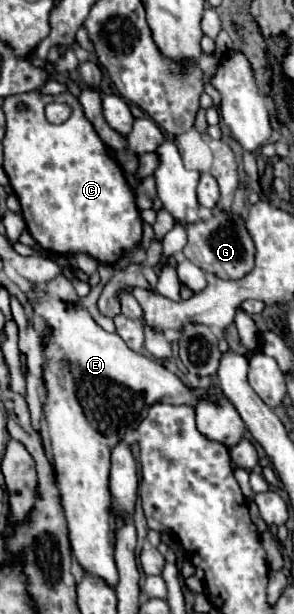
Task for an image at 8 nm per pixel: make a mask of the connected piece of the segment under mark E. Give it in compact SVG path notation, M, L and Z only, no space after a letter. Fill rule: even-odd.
M35 288L33 290L33 298L35 298L35 314L41 316L43 320L43 332L45 328L51 328L51 340L49 344L45 346L45 390L47 390L47 404L45 404L45 410L47 410L47 422L49 422L49 448L51 448L51 456L53 456L53 464L55 464L55 474L57 474L57 486L59 486L59 492L61 492L61 504L63 504L63 510L65 510L65 518L69 522L69 542L71 550L79 562L79 566L91 574L91 576L97 576L101 580L107 582L107 586L115 588L117 586L117 568L113 564L113 536L115 536L115 516L113 516L113 508L111 508L111 494L109 494L109 456L111 456L111 448L125 436L125 430L131 426L131 428L137 428L139 422L147 416L149 408L155 404L155 402L163 402L163 404L175 404L175 406L181 406L181 404L187 404L187 406L195 406L199 400L209 400L209 394L205 390L199 390L199 388L187 388L179 376L175 376L173 372L169 372L161 362L149 358L149 356L143 356L139 352L133 352L131 348L127 348L127 344L117 336L117 334L109 334L105 332L99 324L95 324L95 320L89 316L87 310L83 310L81 306L77 304L69 304L69 302L63 302L59 298L53 298L49 292L41 290L41 288Z

